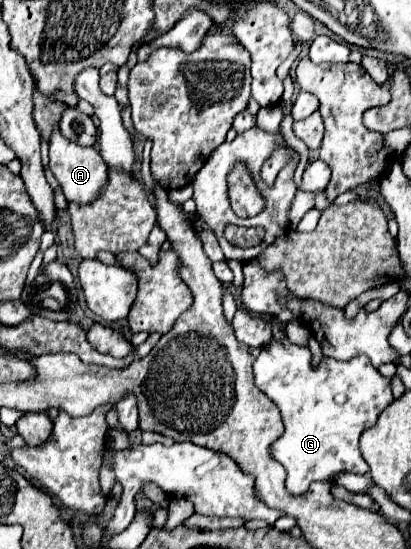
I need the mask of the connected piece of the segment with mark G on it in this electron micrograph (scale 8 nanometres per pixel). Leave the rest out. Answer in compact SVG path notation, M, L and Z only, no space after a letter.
M286 337L280 341L270 341L262 347L260 355L254 361L254 377L256 387L264 391L264 395L280 409L286 431L280 435L280 441L274 441L270 447L272 459L286 467L286 489L292 495L304 495L312 481L332 481L338 473L368 473L368 463L360 455L358 439L364 429L372 427L378 415L394 401L390 379L380 375L376 367L372 367L366 355L356 355L348 361L336 361L324 357L316 367L312 365L312 353L304 345L294 345Z

